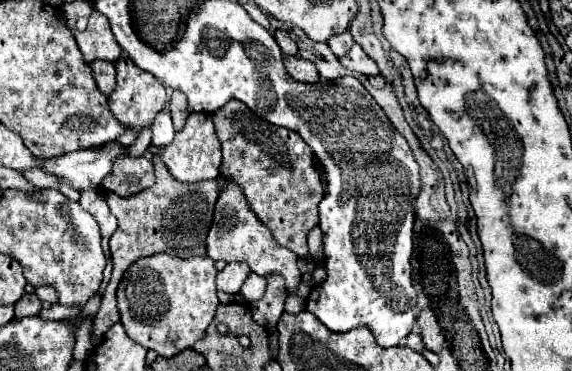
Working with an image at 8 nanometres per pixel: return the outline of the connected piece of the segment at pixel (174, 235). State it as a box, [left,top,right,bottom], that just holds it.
[92,156,220,344]

